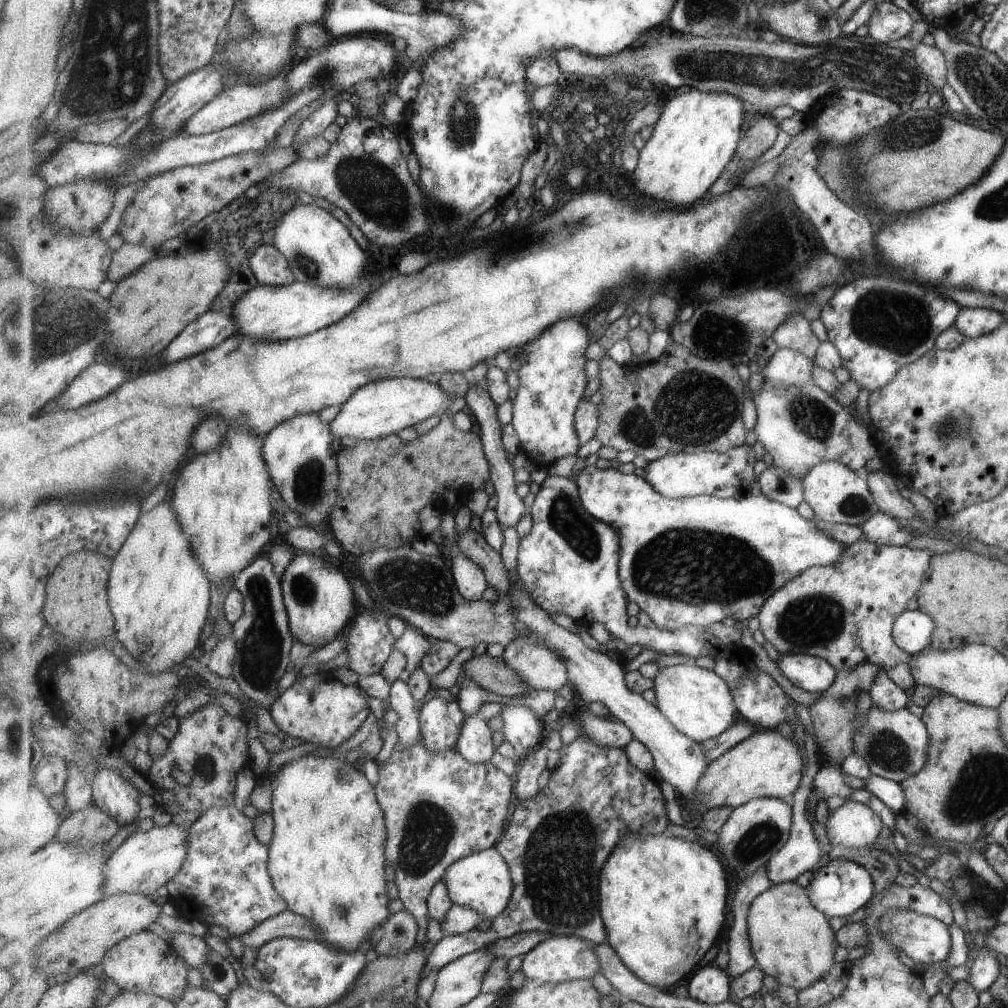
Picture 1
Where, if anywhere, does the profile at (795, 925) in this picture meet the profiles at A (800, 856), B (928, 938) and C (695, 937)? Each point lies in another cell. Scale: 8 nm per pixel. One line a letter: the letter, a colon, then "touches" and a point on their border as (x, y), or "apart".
A: touches (783, 882)
B: apart
C: apart

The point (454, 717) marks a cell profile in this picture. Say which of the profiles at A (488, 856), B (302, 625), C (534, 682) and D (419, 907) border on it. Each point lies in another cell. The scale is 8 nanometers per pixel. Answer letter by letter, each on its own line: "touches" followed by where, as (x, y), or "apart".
A: apart
B: apart
C: apart
D: touches (435, 752)

